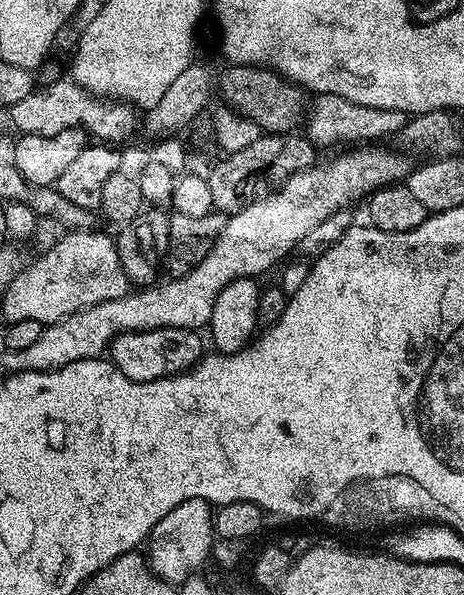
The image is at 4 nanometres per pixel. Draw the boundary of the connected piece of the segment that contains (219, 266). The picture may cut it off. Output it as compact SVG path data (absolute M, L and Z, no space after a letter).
M366 144L361 148L349 149L352 151L348 154L342 154L339 158L324 163L323 166L315 164L309 166L307 170L292 175L277 188L271 189L274 190L271 194L264 195L263 193L255 197L240 212L226 218L224 228L219 232L217 240L210 245L210 249L206 251L204 260L200 260L200 264L196 264L196 268L183 278L171 277L170 282L164 283L163 281L141 292L131 293L125 298L113 298L110 302L101 302L98 306L87 308L88 330L94 330L94 351L99 356L105 355L110 343L114 340L114 335L128 330L152 330L156 326L179 326L185 330L201 331L209 327L212 304L216 304L216 296L220 296L220 292L225 286L232 284L232 280L254 278L264 273L265 270L272 269L274 265L277 267L287 257L285 254L297 248L300 240L304 240L304 236L308 236L308 232L313 232L323 220L328 220L332 212L340 212L353 207L353 202L360 201L361 203L369 199L370 195L376 193L380 188L401 183L410 174L412 164L409 160L411 159L397 149L396 151L385 150L382 146L385 145Z

